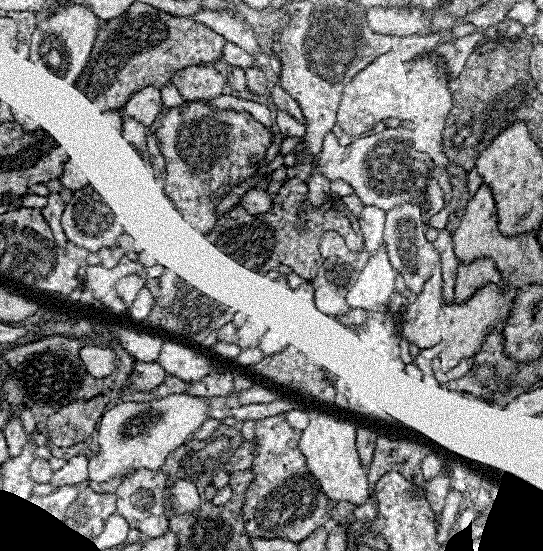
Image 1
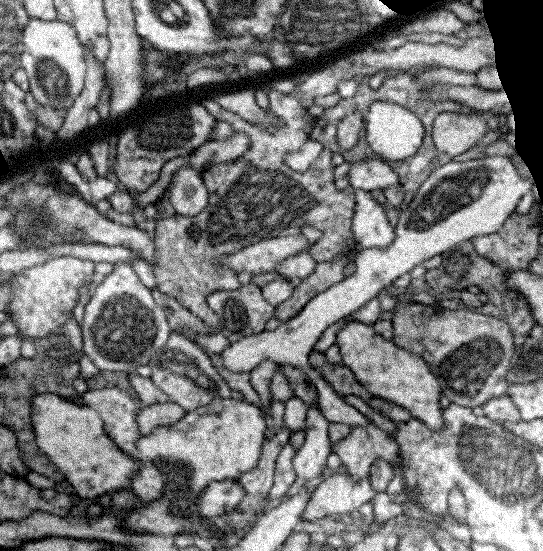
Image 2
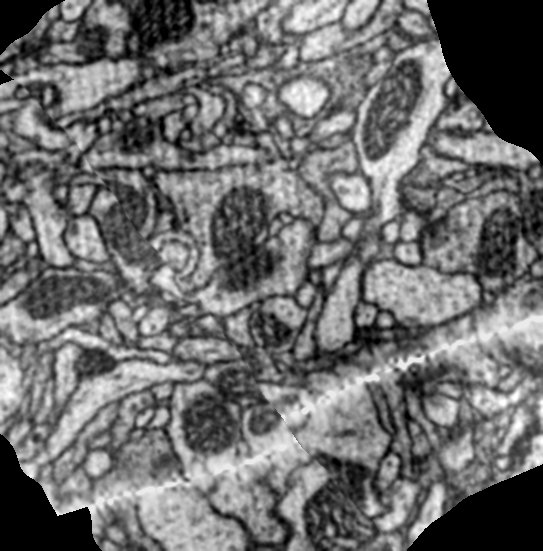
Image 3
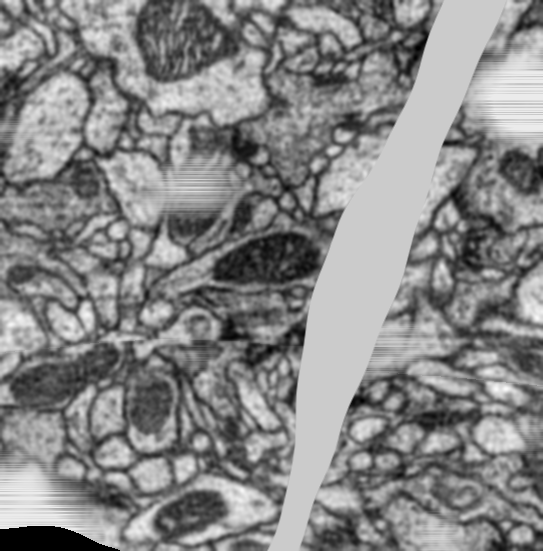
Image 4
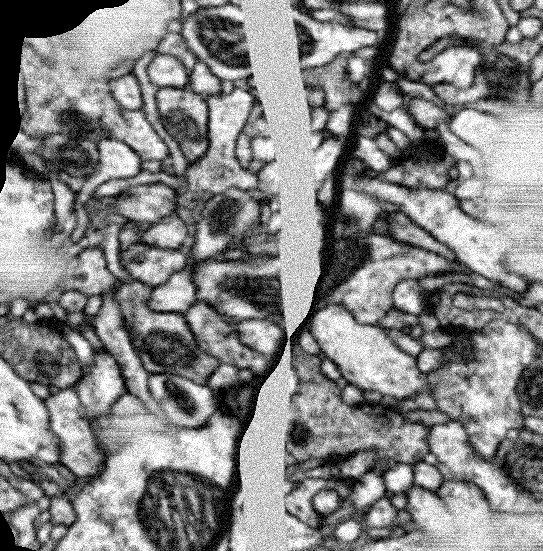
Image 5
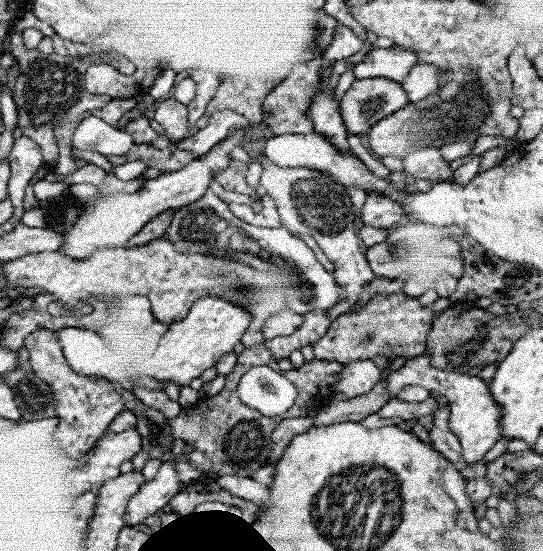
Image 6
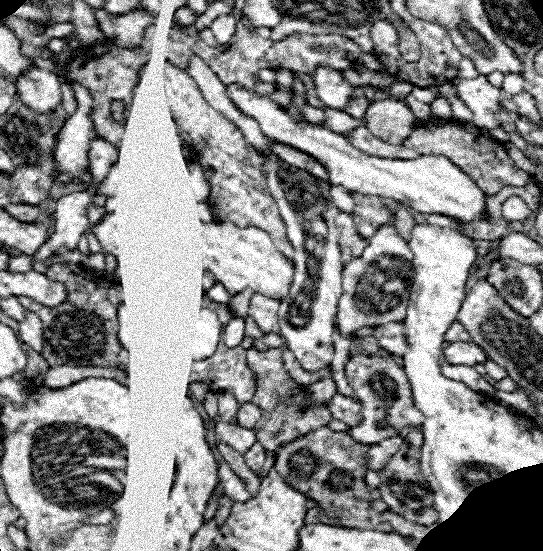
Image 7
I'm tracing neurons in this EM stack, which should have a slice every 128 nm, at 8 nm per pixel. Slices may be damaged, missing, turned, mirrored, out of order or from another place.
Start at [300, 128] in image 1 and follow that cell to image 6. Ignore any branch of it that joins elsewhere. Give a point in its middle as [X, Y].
[371, 236]

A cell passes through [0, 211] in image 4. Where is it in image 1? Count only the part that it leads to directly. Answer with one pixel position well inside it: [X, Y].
[499, 69]

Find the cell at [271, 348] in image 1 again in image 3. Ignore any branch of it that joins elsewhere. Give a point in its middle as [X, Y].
[306, 296]

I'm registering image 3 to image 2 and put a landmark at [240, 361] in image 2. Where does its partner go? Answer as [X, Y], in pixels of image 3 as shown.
[305, 367]

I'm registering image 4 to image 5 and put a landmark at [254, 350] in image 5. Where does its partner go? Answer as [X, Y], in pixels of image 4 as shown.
[250, 203]

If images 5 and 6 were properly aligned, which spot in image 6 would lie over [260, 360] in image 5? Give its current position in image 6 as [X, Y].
[280, 349]

